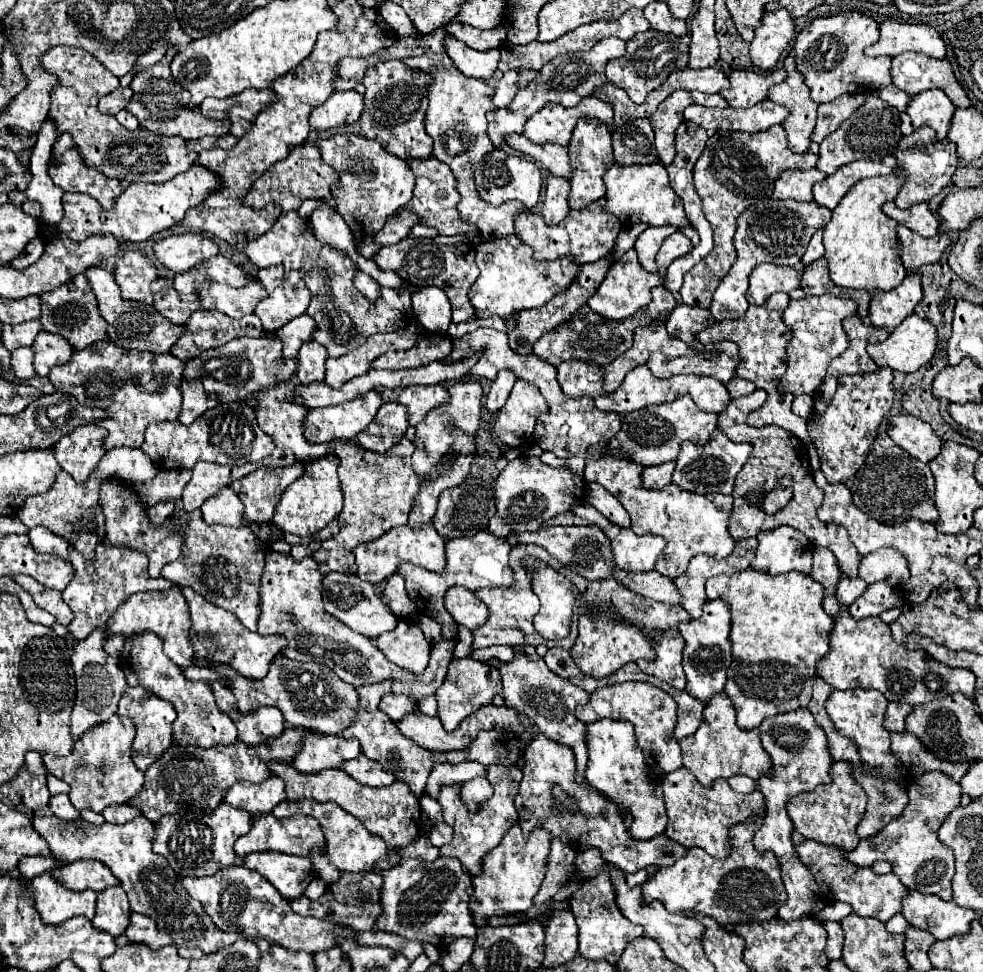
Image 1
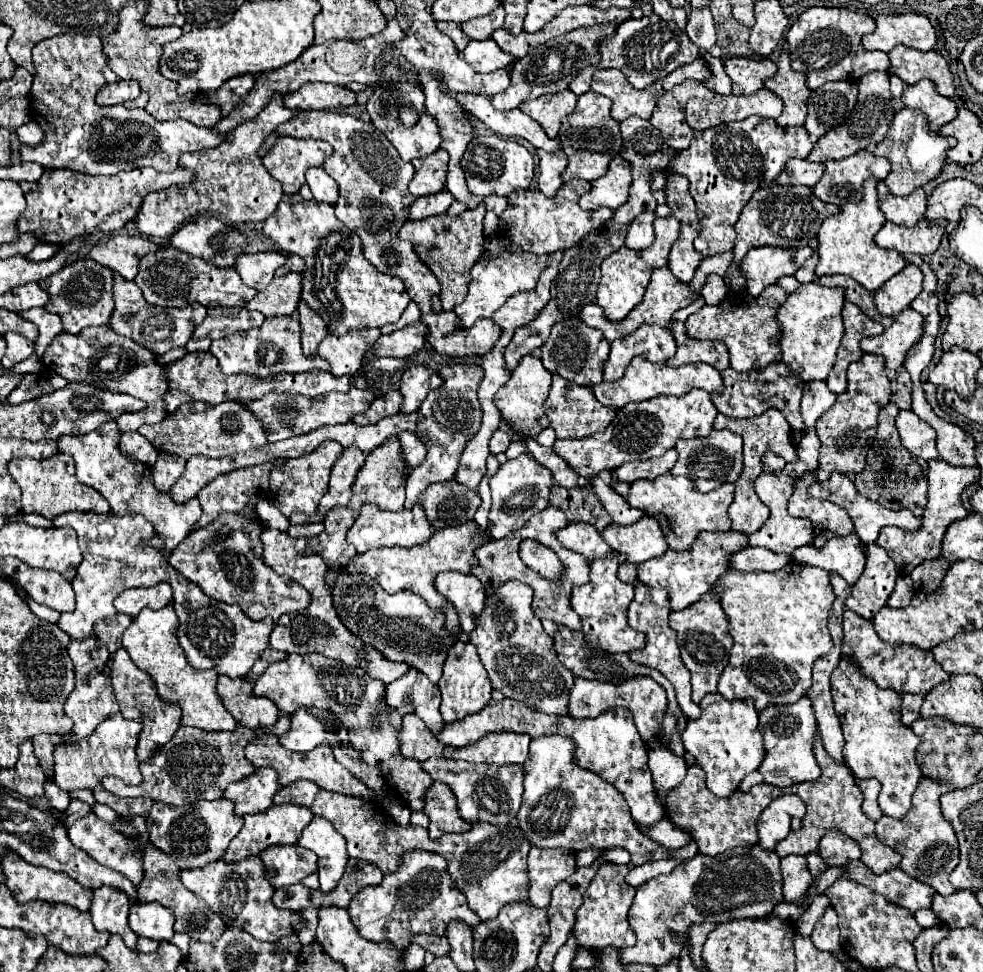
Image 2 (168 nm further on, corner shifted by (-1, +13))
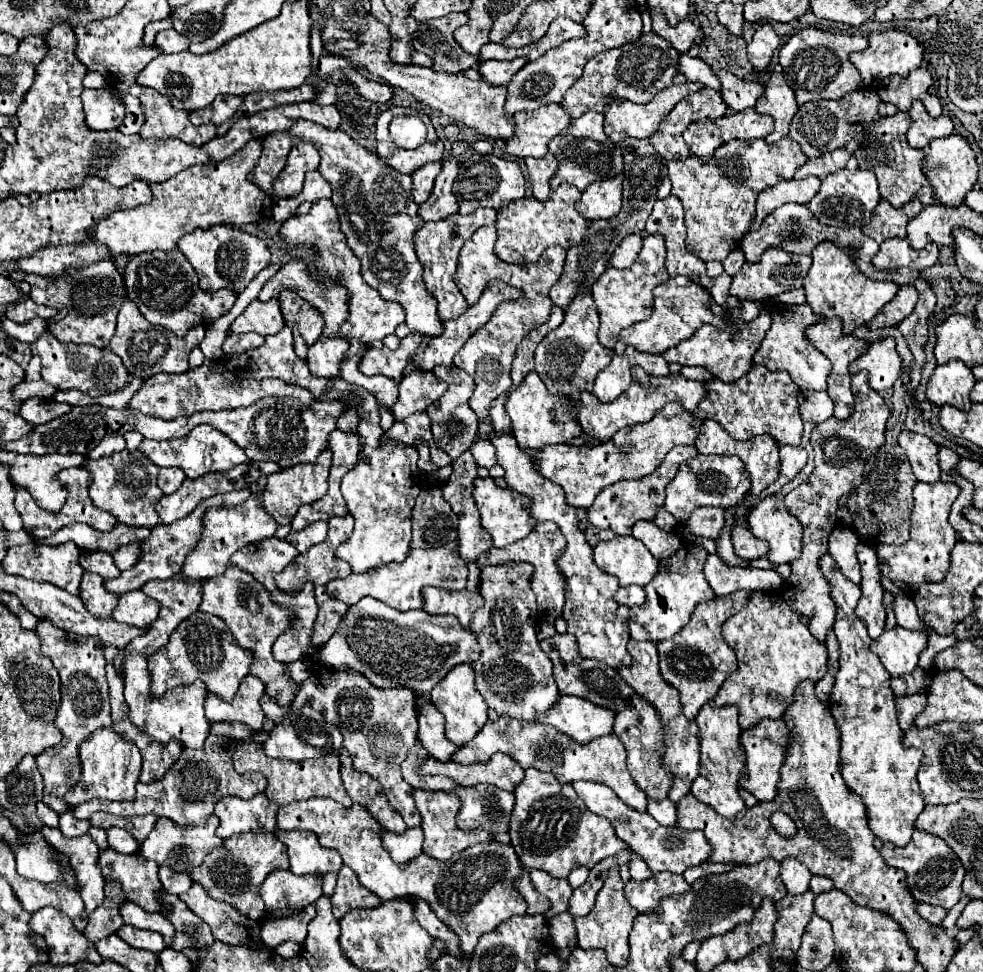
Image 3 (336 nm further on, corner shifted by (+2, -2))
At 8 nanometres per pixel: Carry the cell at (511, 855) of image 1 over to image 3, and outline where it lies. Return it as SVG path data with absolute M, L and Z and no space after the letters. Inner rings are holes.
M328 797L294 801L278 809L276 825L282 831L314 831L320 839L320 845L336 849L342 855L344 865L348 865L360 883L376 893L382 901L408 895L416 895L428 901L438 919L458 933L460 949L466 955L474 951L480 935L494 931L508 917L526 915L528 905L524 903L520 891L514 887L514 881L522 875L524 867L514 847L508 843L478 843L464 849L462 853L452 855L448 861L438 861L422 853L420 857L400 867L400 863L394 863L382 845L382 829L378 821L372 819L372 815L368 815L368 809L362 805L352 805L346 809Z

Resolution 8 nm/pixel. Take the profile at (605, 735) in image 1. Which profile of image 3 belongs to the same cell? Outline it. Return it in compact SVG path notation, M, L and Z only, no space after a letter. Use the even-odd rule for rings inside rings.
M500 717L498 721L488 721L478 735L462 745L454 755L452 761L460 765L470 765L470 763L480 763L488 761L494 753L508 753L512 755L524 769L534 767L540 771L552 771L560 783L576 783L576 781L592 781L610 787L626 805L632 809L646 813L646 803L648 797L644 791L640 791L630 777L630 771L626 767L626 751L624 743L616 739L616 735L604 735L598 739L592 739L590 743L576 743L564 733L560 733L552 725L542 725L542 723L530 723L530 721L518 721L510 717Z

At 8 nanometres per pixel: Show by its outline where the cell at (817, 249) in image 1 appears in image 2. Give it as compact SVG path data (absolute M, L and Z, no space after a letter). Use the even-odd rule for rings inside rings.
M815 254L803 264L803 268L795 274L795 278L803 284L803 282L811 282L811 280L815 280L815 274L813 274L813 268L815 268Z

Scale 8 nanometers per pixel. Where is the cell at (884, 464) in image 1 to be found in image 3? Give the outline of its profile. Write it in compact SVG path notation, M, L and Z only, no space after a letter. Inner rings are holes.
M860 325L854 329L856 337L868 343L878 341L882 335L890 335L896 339L896 349L904 361L902 367L902 375L894 385L894 395L892 395L892 417L886 423L886 443L866 461L866 471L864 471L864 481L862 485L852 491L846 499L846 507L852 509L858 519L856 519L856 533L862 537L864 543L868 545L878 545L878 543L904 543L910 537L910 513L912 513L912 489L916 485L916 477L912 475L910 463L904 455L904 449L898 445L898 435L902 431L904 419L906 419L906 403L904 403L904 395L906 395L906 383L908 383L908 367L912 365L912 353L908 351L906 339L900 335L898 327L886 327L880 333L872 331L868 325Z

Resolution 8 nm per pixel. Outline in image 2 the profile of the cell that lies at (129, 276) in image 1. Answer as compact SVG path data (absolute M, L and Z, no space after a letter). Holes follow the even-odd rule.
M115 234L97 242L85 256L103 266L109 266L113 272L121 274L125 280L133 280L139 268L141 256L151 254L153 250L155 250L155 244L147 240L145 236Z

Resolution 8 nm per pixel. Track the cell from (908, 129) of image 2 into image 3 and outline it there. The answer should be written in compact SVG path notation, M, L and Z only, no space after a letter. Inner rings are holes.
M898 111L892 117L882 117L878 125L868 127L868 133L862 137L860 145L854 151L858 167L870 169L876 173L882 199L886 199L892 207L904 207L904 203L908 203L914 195L918 195L922 185L926 183L926 173L922 167L926 153L922 149L912 149L908 145L906 141L908 123L910 123L910 117L902 111Z

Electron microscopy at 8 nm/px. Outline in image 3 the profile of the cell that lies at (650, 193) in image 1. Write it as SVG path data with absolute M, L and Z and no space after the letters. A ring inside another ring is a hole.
M622 175L596 181L586 187L576 211L586 219L612 219L622 207Z

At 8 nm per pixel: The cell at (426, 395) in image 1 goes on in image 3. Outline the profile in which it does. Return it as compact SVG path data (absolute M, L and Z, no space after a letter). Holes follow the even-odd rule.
M412 371L402 377L398 387L400 387L400 397L392 413L396 421L404 421L408 415L426 411L426 407L438 401L444 395L448 383L434 377L432 373Z

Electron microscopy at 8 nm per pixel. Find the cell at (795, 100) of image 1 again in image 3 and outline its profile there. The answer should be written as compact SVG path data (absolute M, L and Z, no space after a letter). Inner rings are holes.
M772 73L770 81L766 83L764 95L758 99L756 107L758 113L772 115L774 117L774 131L766 137L768 143L776 143L784 137L788 137L792 115L796 115L798 105L794 99L794 91L786 85L782 73Z

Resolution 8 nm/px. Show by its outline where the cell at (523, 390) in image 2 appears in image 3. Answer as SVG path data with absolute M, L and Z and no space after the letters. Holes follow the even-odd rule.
M530 371L524 377L524 381L508 395L504 407L512 419L514 437L522 449L526 449L526 447L542 449L552 443L564 443L564 441L578 437L582 433L580 423L574 421L568 413L566 397L564 395L550 395L534 371Z

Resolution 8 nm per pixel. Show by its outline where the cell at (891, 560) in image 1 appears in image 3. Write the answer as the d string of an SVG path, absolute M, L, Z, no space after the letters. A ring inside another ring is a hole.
M922 483L914 487L914 511L912 511L912 529L910 539L904 545L876 545L878 563L882 575L888 577L898 589L912 595L922 583L940 581L946 577L950 567L950 551L958 541L956 531L948 523L948 513L958 497L960 487L956 483Z

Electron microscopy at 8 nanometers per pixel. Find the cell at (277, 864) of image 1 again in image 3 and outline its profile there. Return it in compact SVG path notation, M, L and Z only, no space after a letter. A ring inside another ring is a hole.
M272 871L260 885L266 911L304 909L322 895L322 875L292 875L292 871Z

